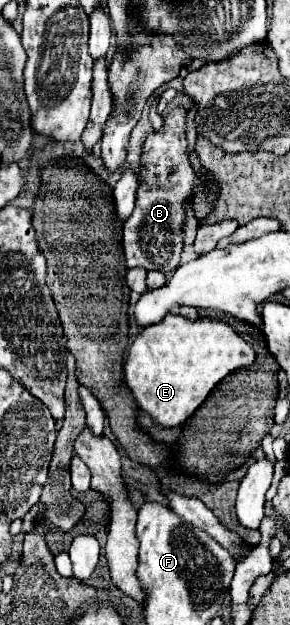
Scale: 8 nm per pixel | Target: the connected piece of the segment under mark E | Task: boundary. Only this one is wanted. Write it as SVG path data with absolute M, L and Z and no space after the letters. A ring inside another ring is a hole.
M169 314L163 322L137 334L129 348L123 378L139 410L147 412L159 426L173 428L203 404L221 378L237 368L251 366L253 360L253 348L227 322L211 318L191 322L179 314Z

